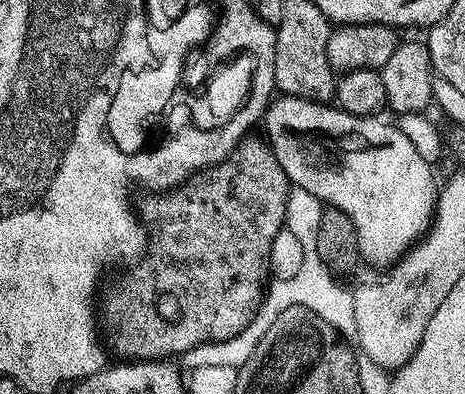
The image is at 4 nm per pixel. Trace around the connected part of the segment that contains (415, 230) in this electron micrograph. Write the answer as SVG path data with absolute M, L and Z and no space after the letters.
M287 95L278 97L271 102L266 108L264 116L264 124L266 123L265 138L268 140L270 148L276 153L276 161L280 161L280 169L284 169L284 173L289 177L293 186L300 189L308 189L308 193L312 193L326 207L335 207L344 213L348 213L348 217L352 217L352 221L356 225L356 233L358 234L358 248L361 251L361 258L370 263L375 263L381 269L389 268L398 262L423 235L426 234L431 226L434 217L434 208L438 201L439 188L434 187L434 175L430 172L428 159L418 147L409 140L408 137L393 123L385 123L382 117L367 117L365 115L353 115L347 111L338 110L337 106L327 105L326 103L313 103L310 99L297 99L295 95Z

